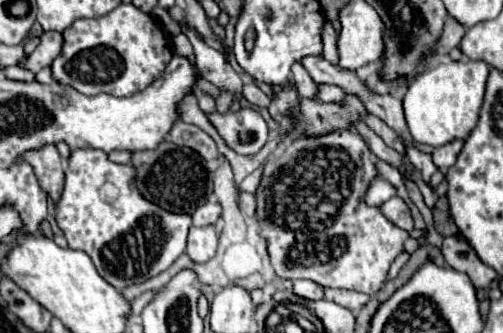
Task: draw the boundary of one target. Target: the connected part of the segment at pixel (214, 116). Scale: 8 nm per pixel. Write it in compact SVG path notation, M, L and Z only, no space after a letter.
M248 107L226 113L212 111L206 113L206 119L224 139L224 143L238 155L256 155L268 139L268 125L264 117Z

